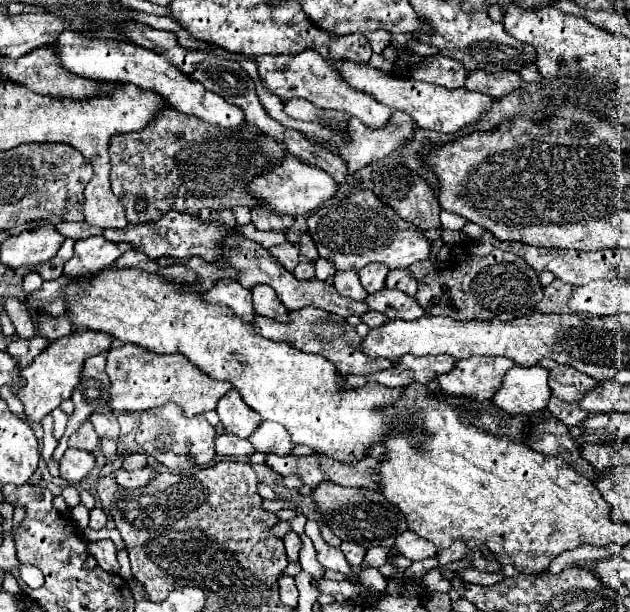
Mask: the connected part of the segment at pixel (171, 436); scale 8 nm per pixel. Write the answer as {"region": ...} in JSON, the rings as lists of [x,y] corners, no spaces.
{"region":[[[164,404],[152,408],[140,416],[140,426],[136,432],[136,442],[148,456],[154,456],[160,464],[170,470],[188,470],[192,466],[206,466],[216,456],[214,452],[214,426],[206,422],[204,416],[184,416],[176,404]]]}

